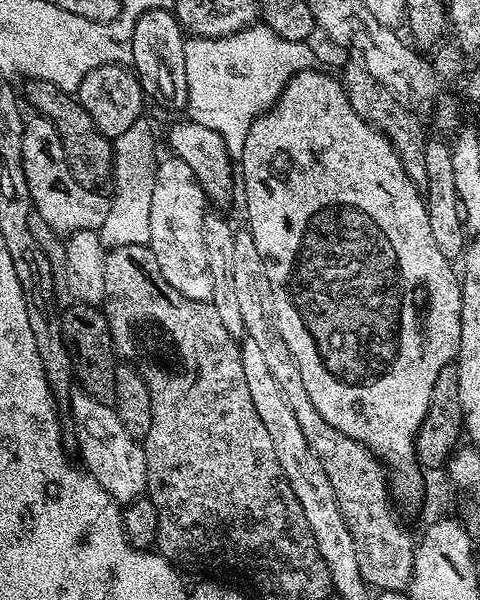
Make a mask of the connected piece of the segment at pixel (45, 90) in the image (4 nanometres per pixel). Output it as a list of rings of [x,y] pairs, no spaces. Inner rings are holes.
[[[36,81],[28,89],[28,101],[39,116],[50,119],[58,131],[58,139],[62,139],[62,151],[66,155],[66,163],[70,167],[70,175],[82,187],[99,190],[100,185],[109,184],[112,176],[113,142],[90,119],[90,115],[81,107],[79,100],[71,92],[64,92],[52,83]]]

